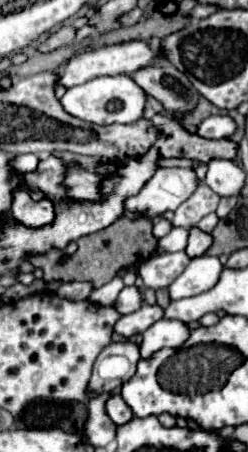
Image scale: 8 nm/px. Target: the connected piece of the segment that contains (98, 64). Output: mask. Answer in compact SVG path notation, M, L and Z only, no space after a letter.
M133 40L133 42L125 42L125 44L115 44L115 46L101 46L101 48L93 48L93 50L83 50L77 56L73 56L67 64L63 64L59 68L59 86L77 86L83 84L87 80L93 80L97 76L113 76L113 74L131 74L137 68L155 64L155 52L147 42L141 40Z

